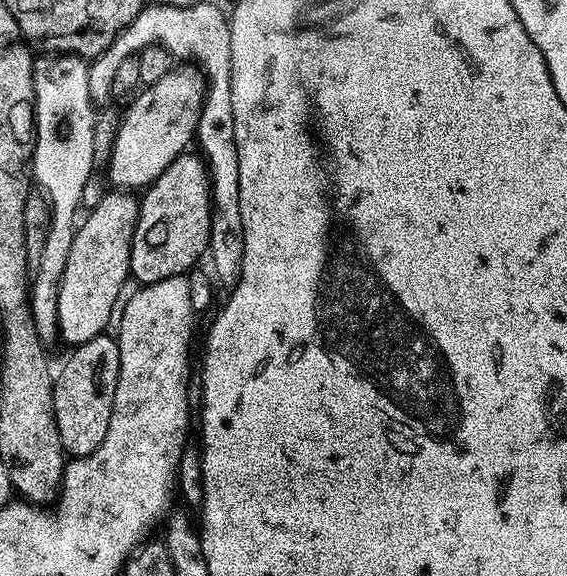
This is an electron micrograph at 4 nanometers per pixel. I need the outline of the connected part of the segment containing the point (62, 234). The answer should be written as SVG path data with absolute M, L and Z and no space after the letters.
M55 54L51 60L39 60L35 66L35 155L30 167L33 169L33 180L51 201L51 227L47 229L45 250L37 257L31 278L31 309L33 322L39 331L39 337L45 342L56 339L59 330L59 287L65 274L65 262L69 262L69 250L73 250L73 238L77 227L75 211L83 200L83 191L91 180L91 171L95 168L95 111L96 105L89 98L88 61L81 56Z

